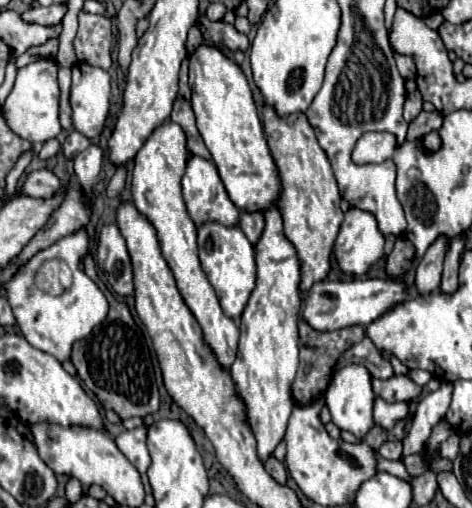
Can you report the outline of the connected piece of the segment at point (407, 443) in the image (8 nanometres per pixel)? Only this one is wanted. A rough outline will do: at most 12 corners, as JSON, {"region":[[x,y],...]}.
{"region":[[449,382],[421,398],[403,456],[423,450],[451,402]]}

